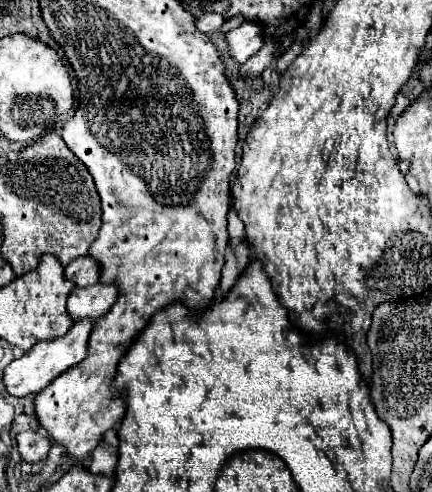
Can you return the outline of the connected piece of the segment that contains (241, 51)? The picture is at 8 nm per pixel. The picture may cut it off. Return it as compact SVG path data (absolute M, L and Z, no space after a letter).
M244 21L240 27L232 29L226 39L230 45L230 53L238 63L246 63L264 47L264 33L260 23L256 21Z

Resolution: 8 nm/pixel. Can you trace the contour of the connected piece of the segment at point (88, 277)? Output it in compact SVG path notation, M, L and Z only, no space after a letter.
M78 257L64 269L64 277L76 287L86 287L98 283L98 271L100 267L96 265L96 261L92 261L92 257Z

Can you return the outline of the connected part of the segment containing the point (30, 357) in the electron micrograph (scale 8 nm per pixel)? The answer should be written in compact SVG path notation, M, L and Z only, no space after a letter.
M82 319L70 327L70 331L58 339L52 341L38 341L28 353L24 353L20 359L14 359L4 369L4 387L8 395L12 397L26 397L26 395L38 395L42 389L46 389L60 373L74 367L88 355L88 337L92 331L92 321Z

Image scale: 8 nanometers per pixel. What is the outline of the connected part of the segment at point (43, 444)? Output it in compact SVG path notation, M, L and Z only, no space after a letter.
M24 431L16 435L16 443L18 443L18 453L26 463L36 463L46 459L52 443L46 435L40 435L36 431Z

